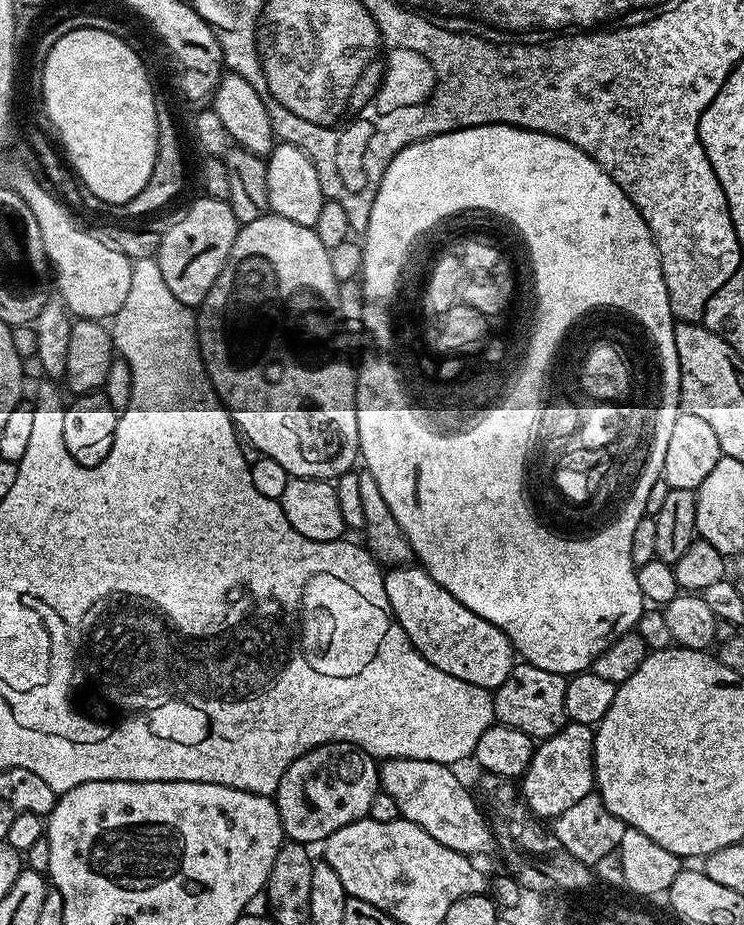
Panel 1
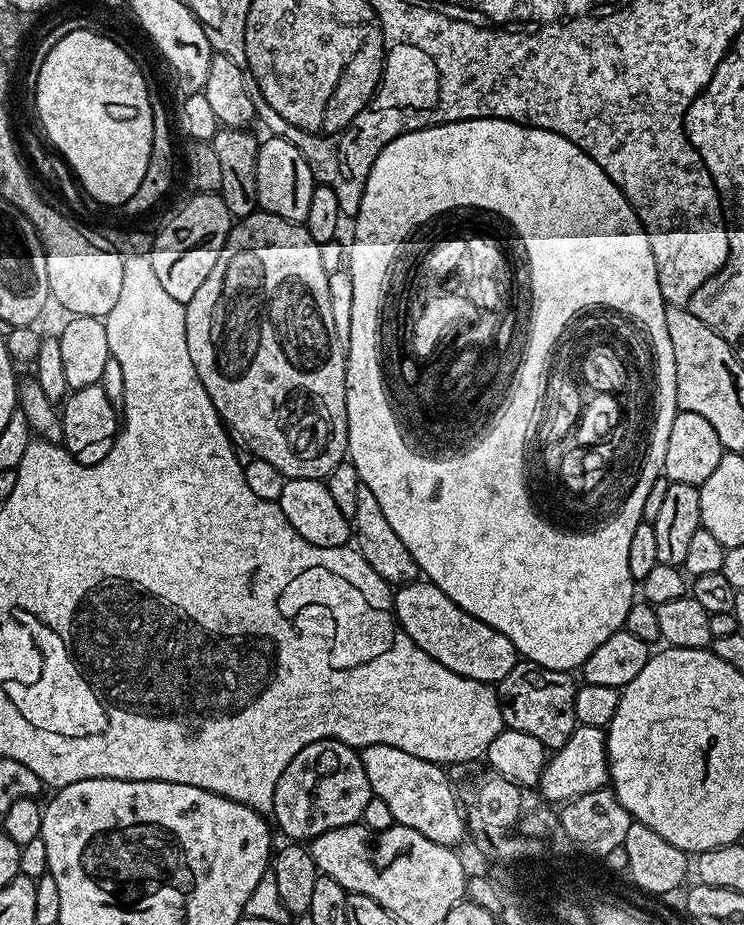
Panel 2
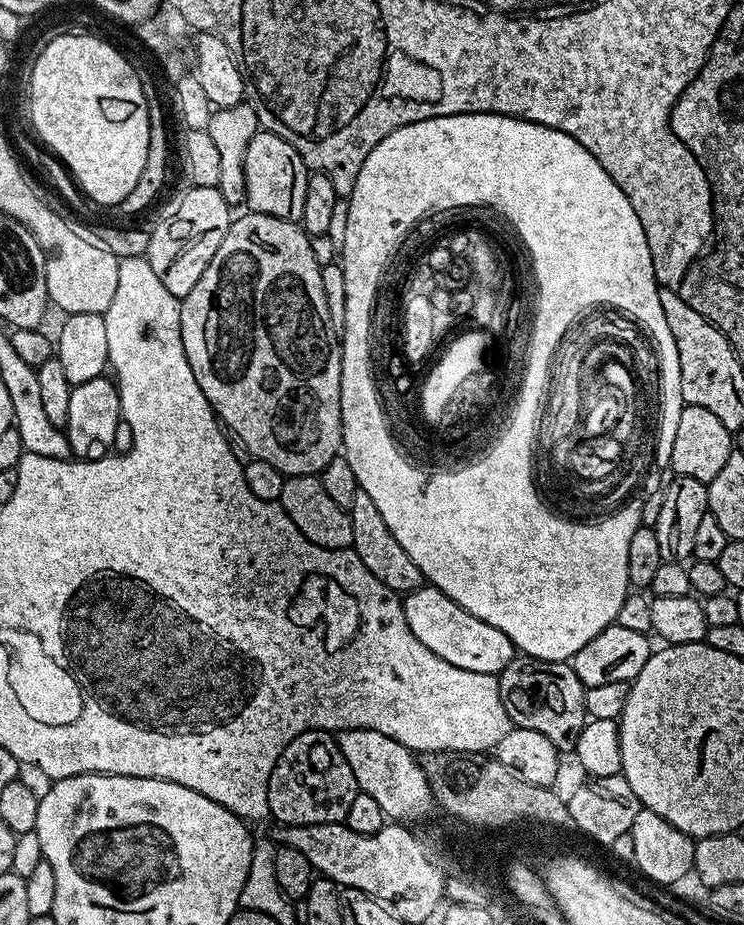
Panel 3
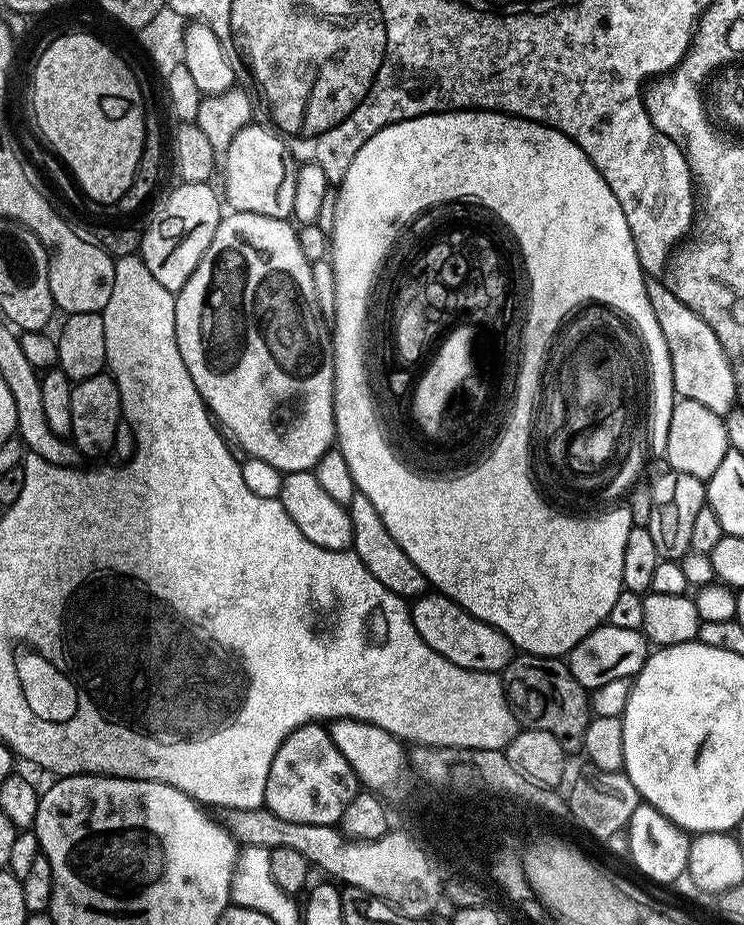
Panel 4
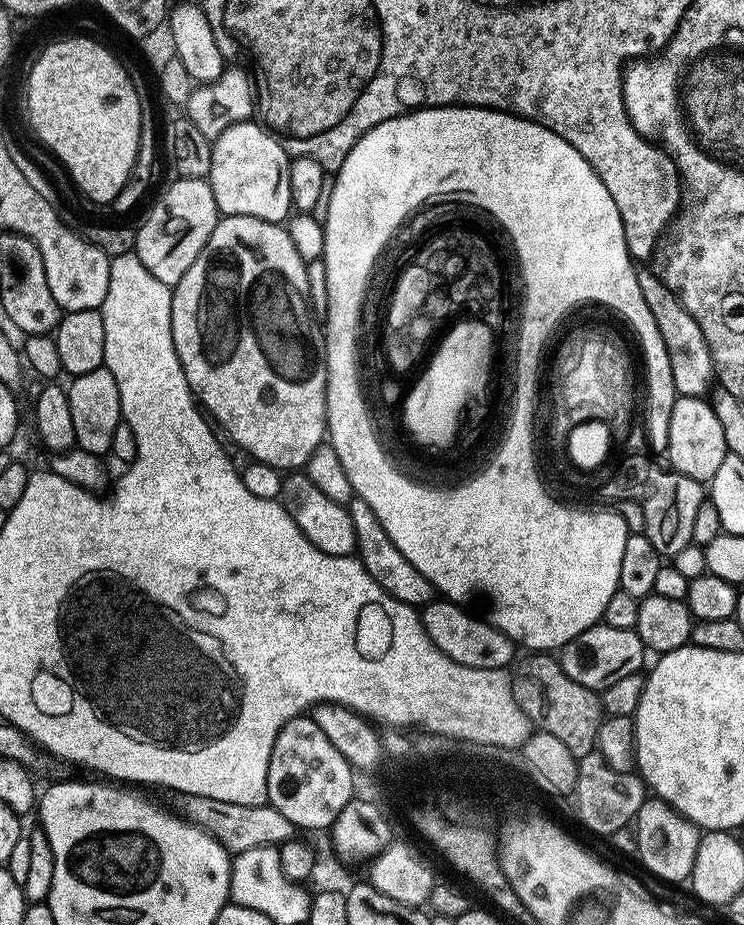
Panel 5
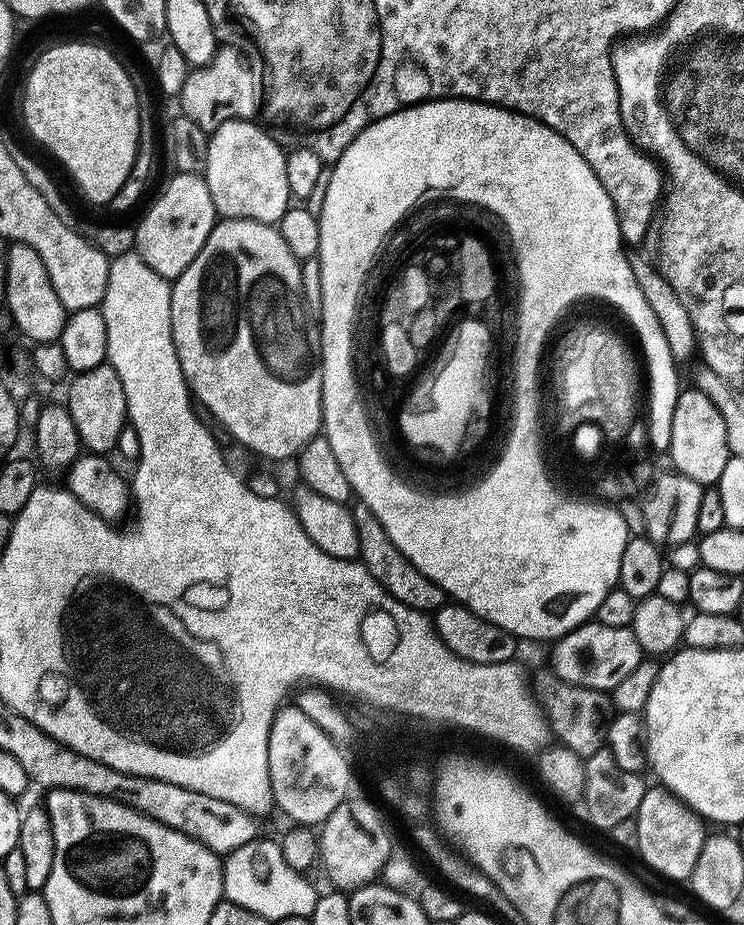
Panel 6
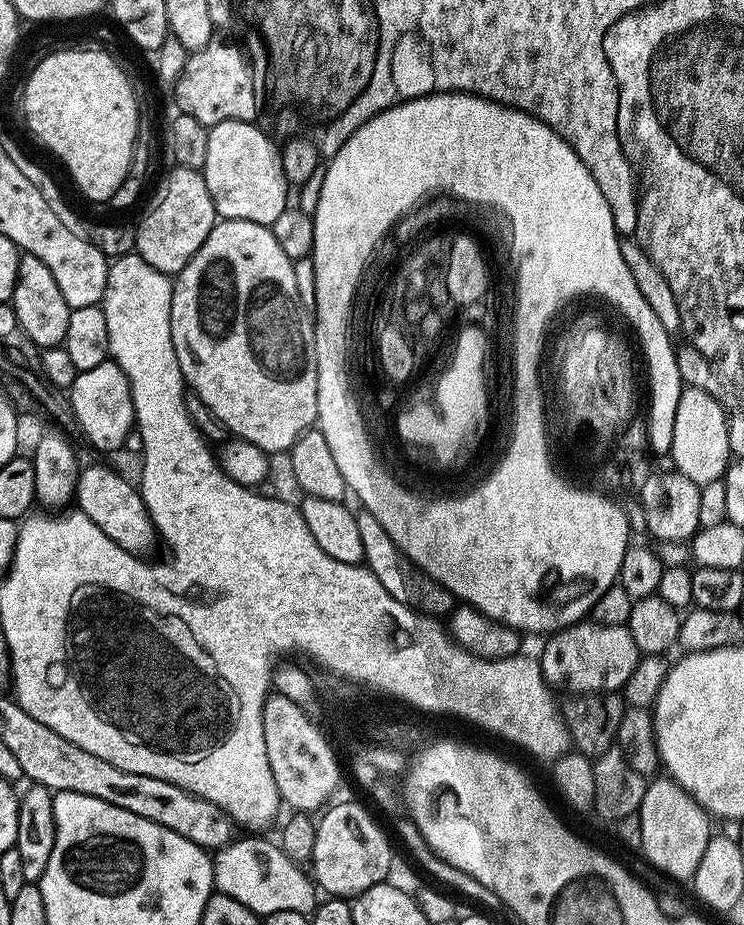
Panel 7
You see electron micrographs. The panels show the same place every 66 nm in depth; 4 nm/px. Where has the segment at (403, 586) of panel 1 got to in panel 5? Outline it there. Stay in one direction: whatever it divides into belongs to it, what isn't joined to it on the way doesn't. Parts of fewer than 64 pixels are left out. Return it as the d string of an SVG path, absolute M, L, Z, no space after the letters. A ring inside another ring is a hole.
M437 598L423 609L424 629L429 638L454 662L471 668L503 668L509 667L512 655L518 652L517 645L510 637L488 623L479 615L471 616L467 607L461 606L447 598Z

